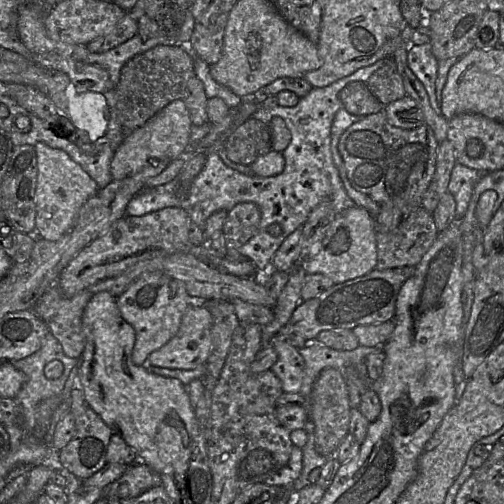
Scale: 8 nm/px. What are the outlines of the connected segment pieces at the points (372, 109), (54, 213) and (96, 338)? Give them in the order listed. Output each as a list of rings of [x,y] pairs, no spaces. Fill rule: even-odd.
[[[354,81],[348,83],[339,92],[343,108],[355,116],[366,116],[377,113],[385,107],[369,90],[366,82]]]
[[[42,142],[34,146],[37,178],[35,186],[36,239],[57,241],[73,226],[80,208],[98,191],[96,182],[66,152]]]
[[[107,291],[98,292],[92,296],[83,312],[82,328],[85,347],[78,376],[84,397],[101,420],[111,428],[113,433],[122,437],[150,469],[159,474],[172,475],[184,491],[184,479],[195,448],[196,437],[200,433],[195,406],[189,397],[189,385],[184,385],[177,378],[155,374],[144,366],[133,363],[132,351],[136,333],[121,316],[116,299]]]

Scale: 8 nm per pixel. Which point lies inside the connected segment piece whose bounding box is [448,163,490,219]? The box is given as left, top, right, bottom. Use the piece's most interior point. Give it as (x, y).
(463, 179)

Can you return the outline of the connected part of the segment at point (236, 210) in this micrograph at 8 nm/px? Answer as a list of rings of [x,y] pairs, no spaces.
[[[253,202],[239,203],[228,211],[222,231],[227,258],[230,260],[245,258],[239,249],[258,232],[260,220],[260,209]]]

